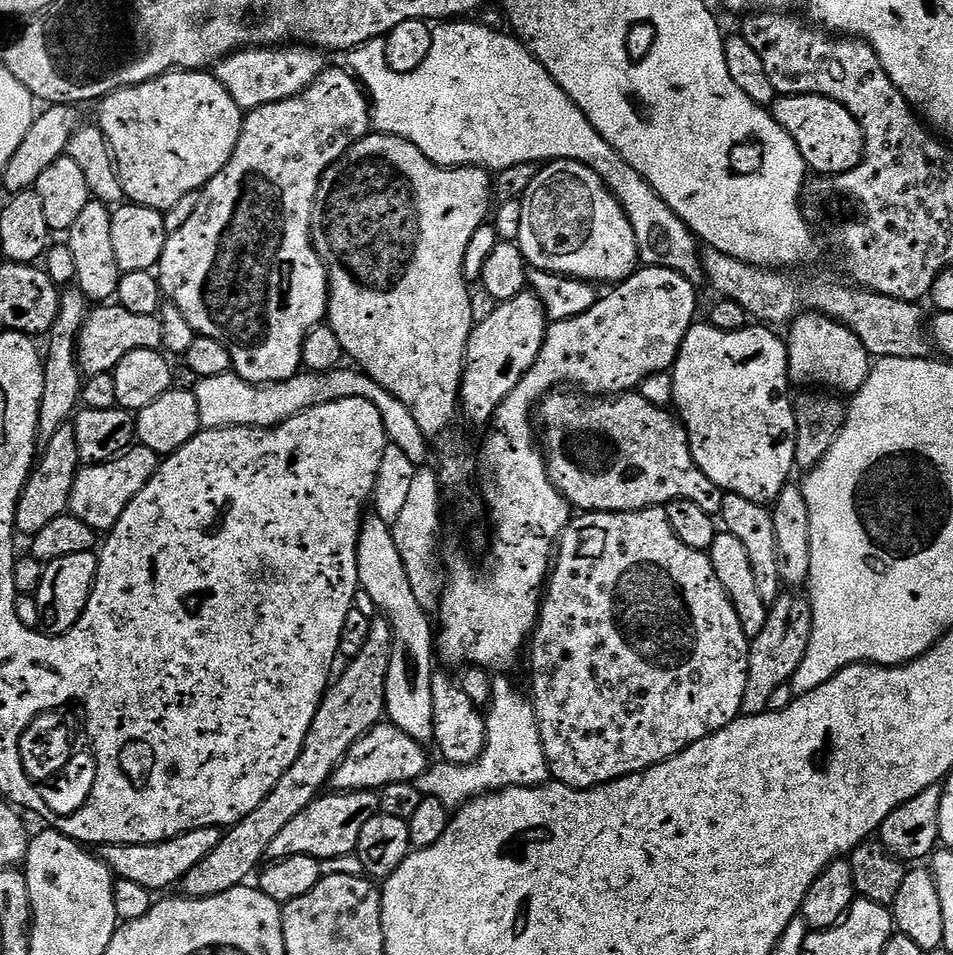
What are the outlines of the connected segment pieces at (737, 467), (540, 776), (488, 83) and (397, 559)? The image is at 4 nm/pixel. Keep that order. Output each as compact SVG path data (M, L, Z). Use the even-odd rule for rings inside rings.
M707 322L693 323L682 342L676 363L670 369L674 382L674 398L672 399L674 412L680 423L688 431L690 450L694 454L694 462L700 467L702 474L706 474L706 478L710 478L710 482L717 484L725 493L742 494L742 498L750 498L763 505L767 505L778 498L780 491L793 479L792 472L794 473L796 468L796 423L792 409L793 397L788 396L788 388L790 389L788 346L781 337L779 340L772 332L775 331L768 326L749 326L737 332L727 332L726 330L718 330Z
M504 672L491 675L492 698L485 715L486 746L472 763L433 763L413 781L415 789L425 797L436 797L449 810L455 810L476 796L504 791L507 788L533 788L545 784L551 777L535 705L518 692Z
M440 22L433 27L430 54L426 62L410 74L398 74L388 68L386 46L382 42L364 44L347 53L346 64L353 76L360 81L365 93L370 97L372 128L386 136L400 136L406 142L418 146L430 162L444 168L475 168L483 166L493 173L519 164L543 165L553 160L573 160L598 174L622 206L630 226L634 230L639 263L645 268L669 268L682 274L687 280L700 282L705 279L701 268L702 248L697 237L692 235L684 221L679 220L666 206L666 202L590 126L586 114L578 110L576 103L568 97L566 90L554 82L554 78L538 62L534 53L507 31L495 32L484 24L464 24L468 22Z
M375 514L365 515L360 521L356 553L362 590L357 591L355 611L367 618L375 617L377 613L383 614L392 628L392 653L388 656L388 673L384 683L384 711L387 719L395 728L402 730L402 734L410 734L410 738L419 744L431 745L434 741L433 621L432 624L428 621L429 615L420 607L410 587L406 567L402 564L402 557L394 542L391 524L382 522L382 518Z

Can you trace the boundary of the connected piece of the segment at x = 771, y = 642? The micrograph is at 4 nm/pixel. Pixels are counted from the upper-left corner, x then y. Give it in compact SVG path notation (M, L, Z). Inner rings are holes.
M785 591L774 601L768 609L766 626L762 626L762 634L758 634L758 638L750 641L746 694L740 707L743 715L757 716L768 711L770 694L774 694L778 686L791 681L794 670L798 670L806 654L806 646L812 633L812 605L803 595L795 596L792 592L795 591Z

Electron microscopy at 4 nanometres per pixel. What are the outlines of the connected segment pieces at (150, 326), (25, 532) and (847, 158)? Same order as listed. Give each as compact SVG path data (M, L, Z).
M108 302L91 309L88 321L80 331L80 339L76 342L76 356L80 362L81 373L89 377L112 373L118 362L122 362L122 358L126 358L126 354L131 354L134 350L160 350L163 347L159 315L130 314L130 310L121 308L115 302Z
M71 423L62 426L50 442L43 445L38 459L35 461L32 473L28 476L26 486L20 495L16 507L16 531L21 537L31 538L38 534L54 518L68 512L70 490L74 490L74 478L80 473L82 465L78 458L78 438L75 427Z
M777 95L770 105L772 117L794 138L798 150L802 154L805 165L825 178L840 176L843 172L854 170L864 157L864 135L860 123L838 102L825 96L781 96Z

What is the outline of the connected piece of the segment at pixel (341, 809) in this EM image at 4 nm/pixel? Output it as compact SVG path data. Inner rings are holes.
M332 792L316 797L302 814L291 822L270 842L267 859L275 862L291 856L313 856L315 860L333 860L339 856L351 856L358 846L358 834L362 826L380 812L380 797L376 792Z

